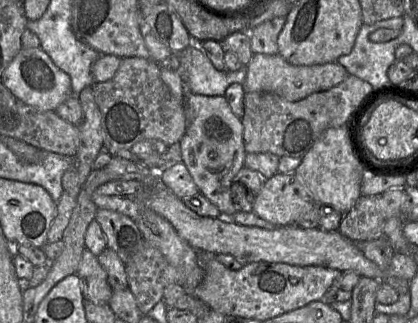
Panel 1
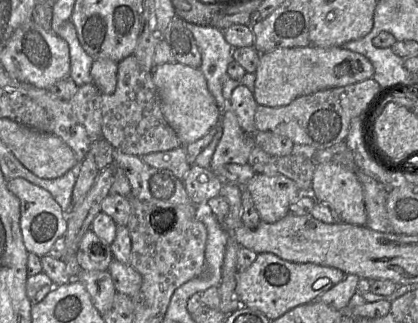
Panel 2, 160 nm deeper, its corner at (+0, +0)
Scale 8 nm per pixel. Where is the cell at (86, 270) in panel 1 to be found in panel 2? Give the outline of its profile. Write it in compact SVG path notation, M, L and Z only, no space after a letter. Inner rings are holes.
M89 229L80 242L77 259L81 270L106 271L113 255L110 246Z

